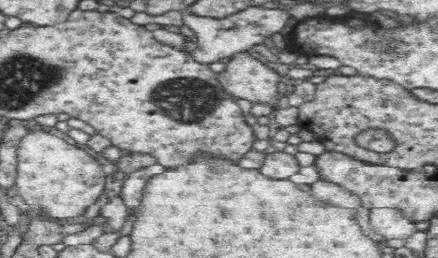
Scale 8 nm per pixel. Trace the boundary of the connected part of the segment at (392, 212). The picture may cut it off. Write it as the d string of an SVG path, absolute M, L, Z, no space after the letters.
M398 209L372 210L368 220L369 225L374 230L374 234L384 236L386 239L396 238L396 240L406 240L417 231L415 223L406 219L402 211Z

